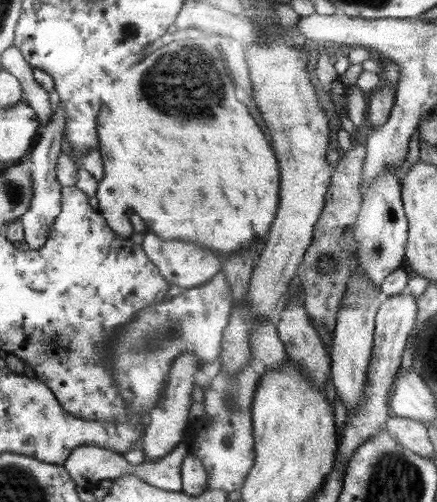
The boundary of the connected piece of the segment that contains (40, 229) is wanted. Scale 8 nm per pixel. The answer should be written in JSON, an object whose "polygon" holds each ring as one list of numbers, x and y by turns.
{"polygon":[[56,91,50,96,50,121,44,129,40,131,34,149,30,152,32,164,28,169,30,180,32,180,32,200,27,211,21,216,20,220,23,226,24,238,22,240,25,248,34,250,41,249,47,241,50,229,54,224,55,218,61,211,61,185,58,183,56,176,56,167,58,157,61,155,60,144,64,138,66,127,66,116,60,106,58,94]]}

